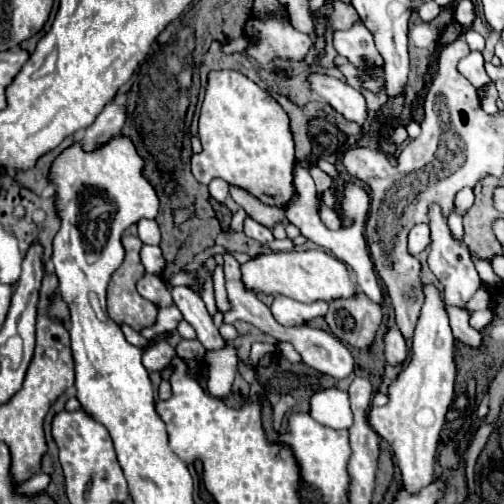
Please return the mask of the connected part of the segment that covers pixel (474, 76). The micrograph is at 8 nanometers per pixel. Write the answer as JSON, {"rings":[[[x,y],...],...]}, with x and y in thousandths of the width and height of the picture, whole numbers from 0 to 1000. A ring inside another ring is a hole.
{"rings":[[[931,105],[911,121],[911,145],[923,149],[946,181],[954,181],[954,173],[962,173],[974,161],[958,129],[962,129],[962,117],[954,105]]]}

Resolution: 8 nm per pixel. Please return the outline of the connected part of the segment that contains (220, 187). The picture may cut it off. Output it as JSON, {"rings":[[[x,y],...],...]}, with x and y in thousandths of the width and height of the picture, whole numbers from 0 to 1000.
{"rings":[[[423,355],[423,359],[415,363],[415,383],[419,383],[419,391],[423,391],[427,399],[446,403],[450,387],[454,387],[454,363],[446,363],[442,355]]]}

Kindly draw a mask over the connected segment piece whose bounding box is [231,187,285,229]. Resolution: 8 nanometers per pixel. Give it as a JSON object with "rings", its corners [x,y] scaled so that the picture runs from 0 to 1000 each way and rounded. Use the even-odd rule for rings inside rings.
{"rings":[[[458,371],[458,391],[470,407],[478,407],[490,427],[498,435],[506,435],[510,442],[542,454],[546,442],[562,442],[565,438],[565,419],[558,411],[538,411],[538,407],[526,407],[518,403],[510,391],[502,391],[498,383],[490,383],[486,375],[478,371]]]}

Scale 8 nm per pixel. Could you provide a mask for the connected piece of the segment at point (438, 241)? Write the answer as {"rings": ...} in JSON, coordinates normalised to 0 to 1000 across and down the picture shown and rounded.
{"rings":[[[867,403],[851,407],[851,454],[855,454],[855,498],[851,498],[851,534],[871,554],[871,562],[883,573],[883,597],[899,609],[923,609],[923,601],[942,585],[942,577],[954,569],[954,554],[946,546],[946,534],[935,518],[931,498],[919,490],[915,478],[907,478],[895,466],[895,454],[887,446],[887,435],[879,431],[879,419]]]}

